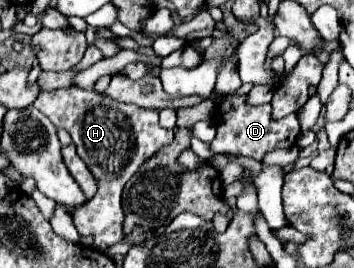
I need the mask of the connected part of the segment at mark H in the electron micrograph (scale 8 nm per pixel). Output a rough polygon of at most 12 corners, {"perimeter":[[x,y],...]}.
{"perimeter":[[79,87],[33,103],[69,131],[99,191],[73,211],[105,251],[123,241],[121,193],[173,141],[159,111]]}

